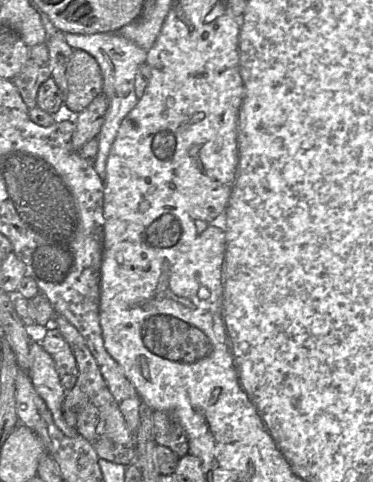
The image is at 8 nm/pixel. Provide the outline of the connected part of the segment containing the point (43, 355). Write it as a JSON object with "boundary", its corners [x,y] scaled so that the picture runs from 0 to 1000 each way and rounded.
{"boundary":[[[86,707],[80,722],[80,763],[72,772],[88,801],[137,853],[150,884],[182,907],[214,902],[180,880],[169,861],[169,836],[180,809],[169,803],[150,757],[105,710]]]}

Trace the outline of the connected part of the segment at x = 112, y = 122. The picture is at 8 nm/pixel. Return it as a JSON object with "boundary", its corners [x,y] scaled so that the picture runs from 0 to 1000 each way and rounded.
{"boundary":[[[314,66],[260,68],[244,73],[174,68],[172,79],[196,102],[214,102],[249,116],[271,141],[279,176],[276,195],[290,203],[292,222],[260,288],[265,309],[252,351],[271,373],[284,369],[284,344],[298,303],[306,297],[316,270],[332,245],[367,218],[362,195],[362,160],[373,137],[391,131],[394,106],[351,83],[314,71]]]}

